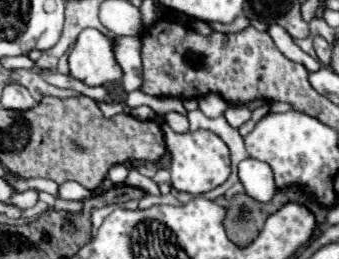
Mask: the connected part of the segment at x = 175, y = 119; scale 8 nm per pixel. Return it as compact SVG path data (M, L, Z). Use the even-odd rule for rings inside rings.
M169 112L165 116L165 122L175 130L175 132L187 132L189 130L189 120L185 114L179 114L179 112Z

